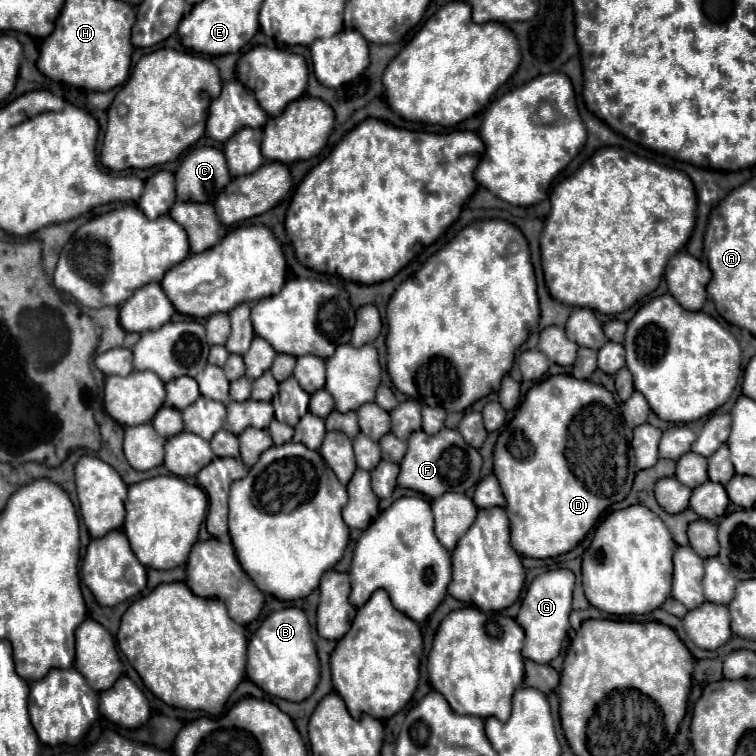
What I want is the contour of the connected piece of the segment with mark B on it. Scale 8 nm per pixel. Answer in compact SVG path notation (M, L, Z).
M300 608L272 612L254 632L248 644L246 676L266 694L290 702L302 702L314 692L320 680L320 662L312 642L312 628Z

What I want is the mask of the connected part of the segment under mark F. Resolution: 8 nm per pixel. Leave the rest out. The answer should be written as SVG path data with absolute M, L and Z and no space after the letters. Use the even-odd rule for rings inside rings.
M444 428L440 434L426 434L418 430L408 438L408 452L400 462L400 478L398 486L416 490L428 498L438 498L444 492L466 492L480 480L482 456L476 448L468 446L468 460L466 460L466 442L458 430Z

